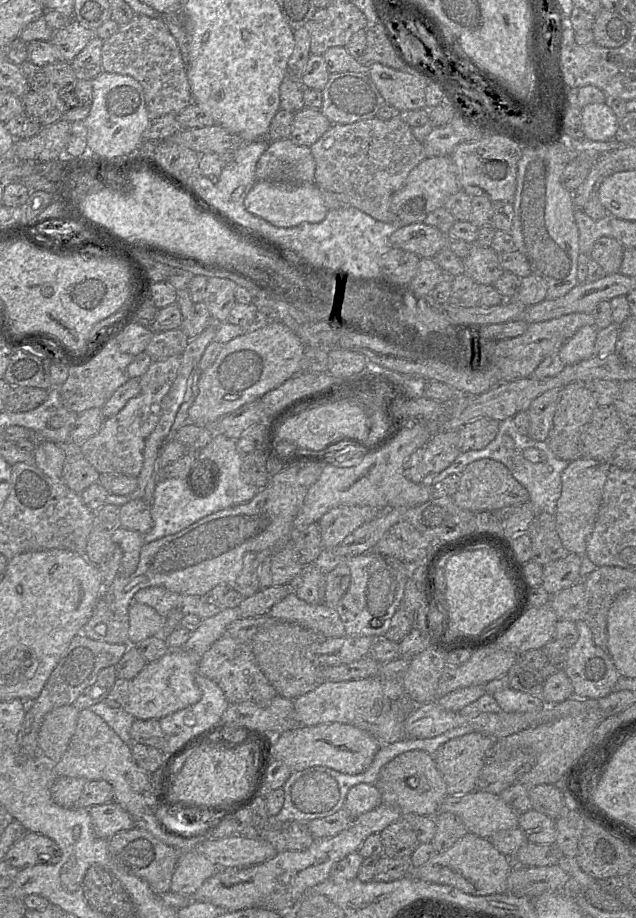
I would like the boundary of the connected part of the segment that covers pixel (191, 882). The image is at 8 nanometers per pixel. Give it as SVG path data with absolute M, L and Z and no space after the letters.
M196 851L180 853L172 876L170 891L183 896L191 896L217 870L217 866L201 853Z

